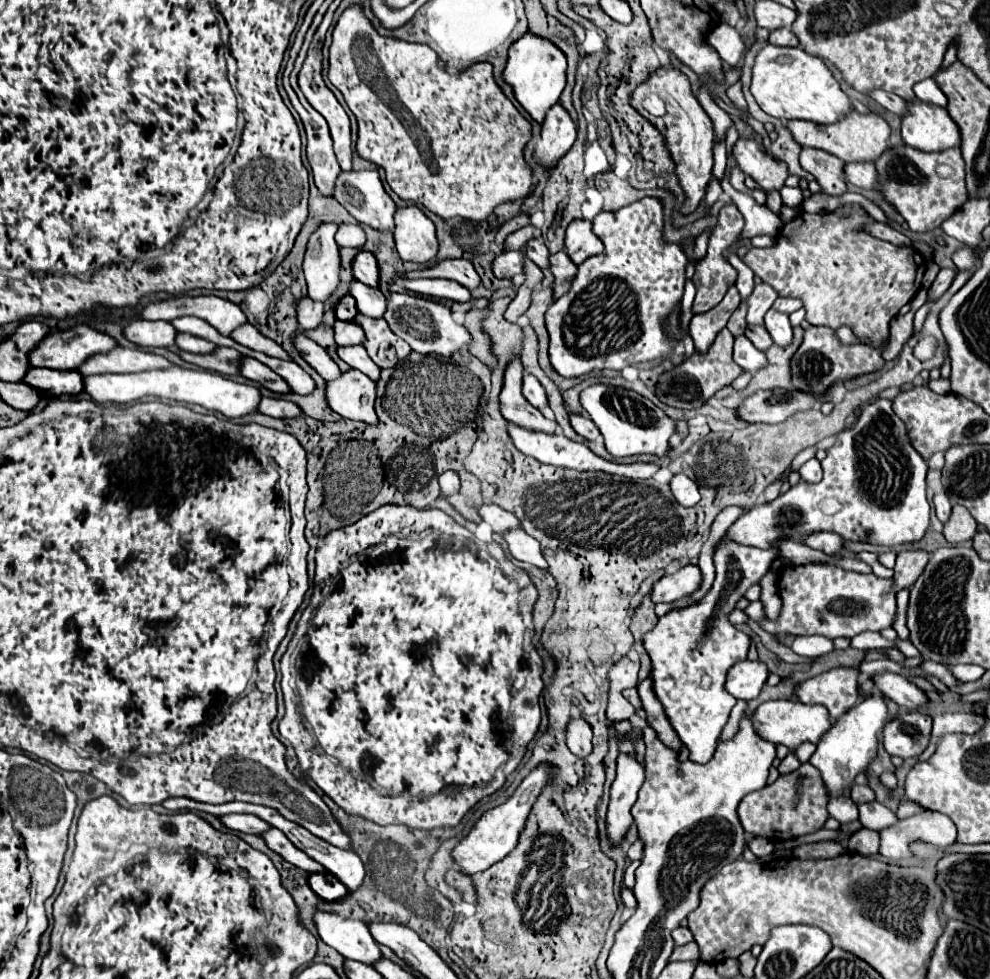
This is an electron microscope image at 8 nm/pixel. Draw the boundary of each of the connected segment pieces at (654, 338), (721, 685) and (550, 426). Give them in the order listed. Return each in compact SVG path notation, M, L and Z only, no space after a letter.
M645 197L625 205L619 211L601 211L593 219L593 231L605 243L605 251L585 259L571 283L571 289L559 297L545 313L549 331L549 359L561 377L581 377L597 369L621 371L627 365L667 359L673 367L683 361L681 343L667 335L667 317L683 297L687 255L675 243L663 239L663 203L657 197Z
M723 539L713 553L713 563L715 563L715 581L709 593L695 605L681 607L681 609L671 609L665 613L659 623L655 625L653 631L645 635L645 649L651 657L651 675L653 675L653 689L657 699L661 701L665 713L671 719L673 729L677 731L679 739L689 747L689 757L697 763L707 763L715 751L715 743L729 719L731 707L735 705L735 697L725 691L725 681L727 681L727 671L731 665L737 661L747 659L747 649L749 649L749 637L735 629L735 625L727 619L727 615L735 609L737 601L745 597L749 587L757 585L771 569L773 561L779 557L779 551L775 549L755 549L755 547L743 547L741 543L731 543L731 539Z
M515 359L505 369L503 391L501 391L503 417L519 427L527 427L529 431L543 431L547 435L557 433L559 431L557 421L551 421L547 417L539 415L539 409L531 407L531 403L527 403L527 399L523 399L521 381L523 381L523 367L521 367L521 361Z

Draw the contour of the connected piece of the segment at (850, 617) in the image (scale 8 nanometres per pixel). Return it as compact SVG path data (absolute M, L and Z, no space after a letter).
M809 563L809 565L791 565L791 567L785 567L779 575L779 591L781 591L781 599L783 599L783 609L781 609L781 615L779 619L775 621L775 629L765 629L765 631L773 631L775 635L779 633L787 633L787 635L823 635L823 637L829 637L829 639L835 639L835 637L855 637L863 631L883 631L887 627L893 627L895 625L895 617L897 617L897 593L893 591L893 579L881 579L873 573L855 573L855 571L845 571L841 567L833 567L833 565L823 565L823 563Z

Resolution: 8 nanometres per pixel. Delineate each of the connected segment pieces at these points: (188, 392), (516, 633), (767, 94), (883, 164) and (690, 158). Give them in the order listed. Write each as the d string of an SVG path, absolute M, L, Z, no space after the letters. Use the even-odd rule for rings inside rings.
M155 369L155 371L143 371L143 373L129 373L129 375L93 375L85 377L85 391L93 397L97 403L133 403L141 397L161 397L161 399L173 399L181 403L193 403L201 405L209 411L217 411L225 415L227 419L239 419L251 413L257 413L261 391L253 385L235 383L219 373L211 371L195 371L195 369Z
M387 503L373 513L363 515L357 523L327 533L317 549L315 561L317 571L311 606L302 612L289 648L281 659L285 715L279 723L279 733L295 747L303 777L311 779L345 813L359 815L377 825L407 825L411 829L457 827L467 811L505 785L505 777L517 769L527 751L527 743L539 729L541 711L537 699L543 691L541 675L545 669L543 659L533 645L535 629L531 623L531 611L535 595L525 595L537 593L537 587L527 571L517 569L513 561L505 557L499 543L479 541L469 529L459 525L441 509L417 509L413 505Z
M767 43L753 65L751 93L759 107L777 119L805 119L829 125L853 111L851 99L843 93L829 67L819 57L807 55L799 47L777 47Z
M903 145L903 147L885 151L875 161L875 167L879 173L885 199L893 203L895 209L905 217L911 231L931 231L935 227L941 227L941 223L947 221L967 201L967 191L965 191L965 181L963 181L965 163L959 149L947 149L941 153L925 153L925 151ZM939 163L951 165L953 173L949 177L939 177L935 173L935 167Z
M677 69L655 71L645 83L641 83L635 89L635 93L631 95L631 105L641 115L645 115L655 127L659 127L659 131L665 135L667 149L669 149L673 161L677 163L677 175L679 175L685 195L687 195L683 213L691 213L693 209L697 209L699 201L705 195L705 187L709 183L709 169L713 167L713 125L711 125L711 119L707 117L707 113L703 111L699 101L691 95L687 77ZM647 93L657 93L665 101L667 113L663 117L653 117L649 111L645 111L643 99Z

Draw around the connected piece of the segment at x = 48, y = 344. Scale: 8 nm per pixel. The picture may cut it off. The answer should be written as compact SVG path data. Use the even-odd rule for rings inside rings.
M77 325L67 331L51 329L47 339L31 351L31 367L79 369L93 355L103 355L117 347L117 341L89 325Z

